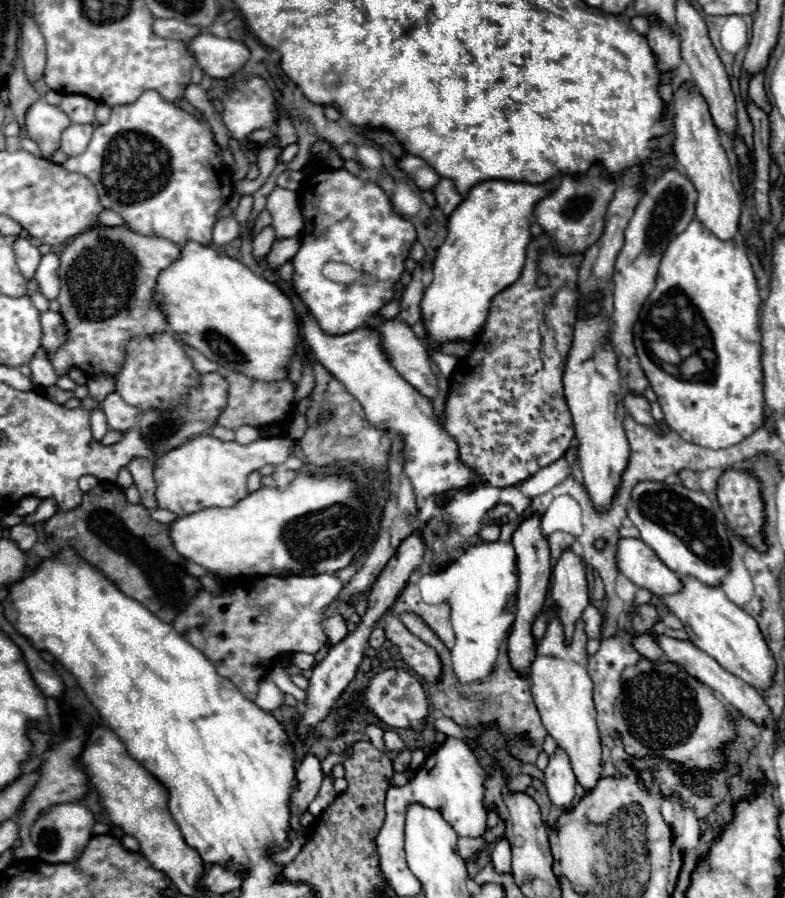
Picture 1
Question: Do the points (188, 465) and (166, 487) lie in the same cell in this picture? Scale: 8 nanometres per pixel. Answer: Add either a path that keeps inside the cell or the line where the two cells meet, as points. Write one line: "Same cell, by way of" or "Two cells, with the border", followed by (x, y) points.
Same cell, by way of (185, 481)

